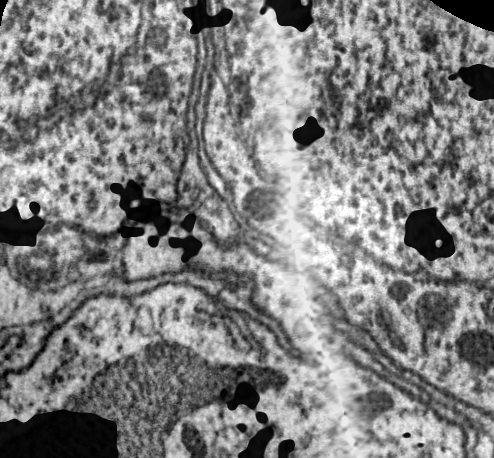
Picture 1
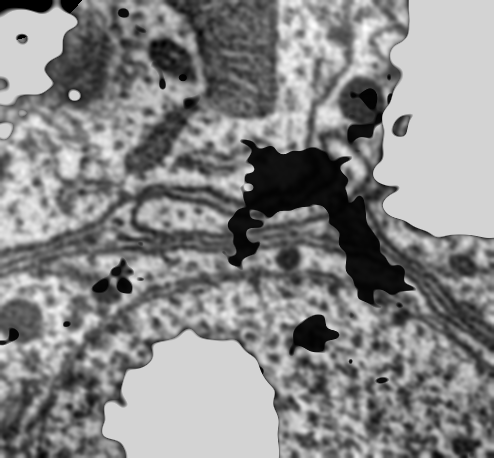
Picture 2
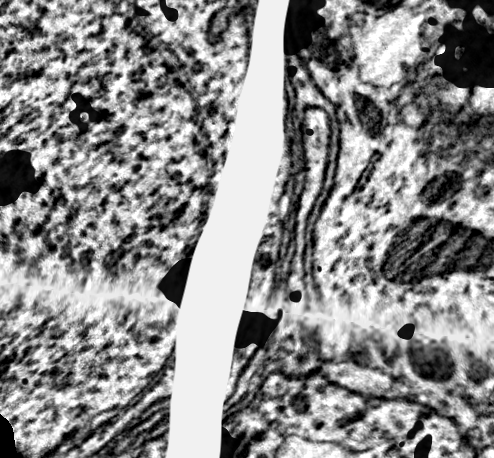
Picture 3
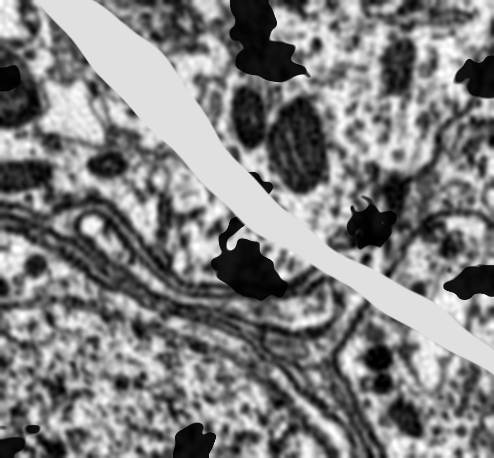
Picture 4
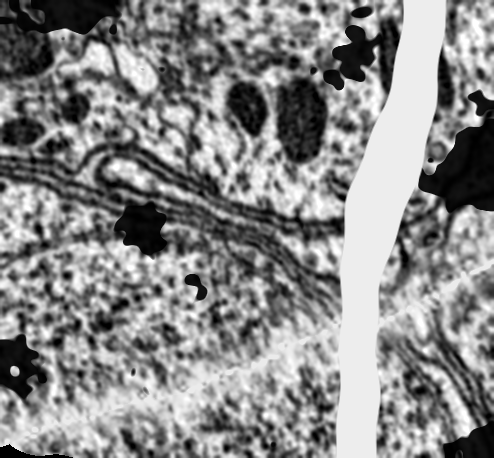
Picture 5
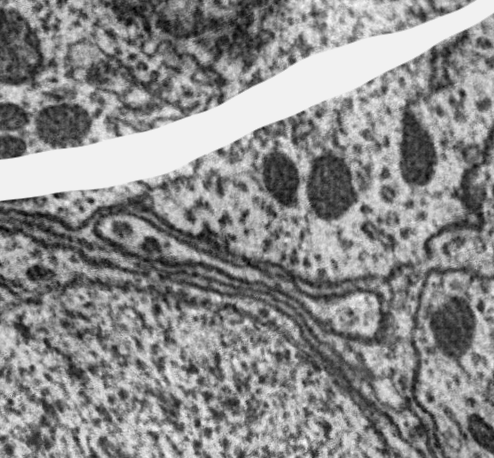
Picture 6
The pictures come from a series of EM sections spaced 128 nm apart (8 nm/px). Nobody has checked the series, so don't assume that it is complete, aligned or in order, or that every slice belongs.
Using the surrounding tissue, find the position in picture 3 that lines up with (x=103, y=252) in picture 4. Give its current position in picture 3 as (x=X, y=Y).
(x=296, y=133)

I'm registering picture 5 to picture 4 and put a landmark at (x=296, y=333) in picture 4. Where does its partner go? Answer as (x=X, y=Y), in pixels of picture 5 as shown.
(x=327, y=259)

